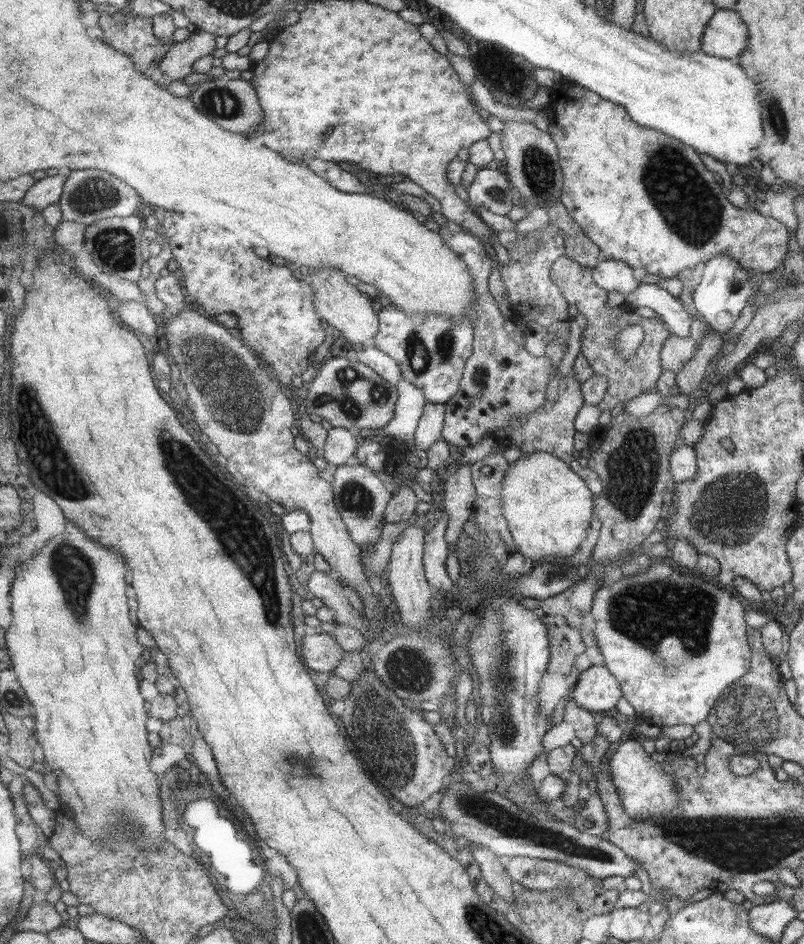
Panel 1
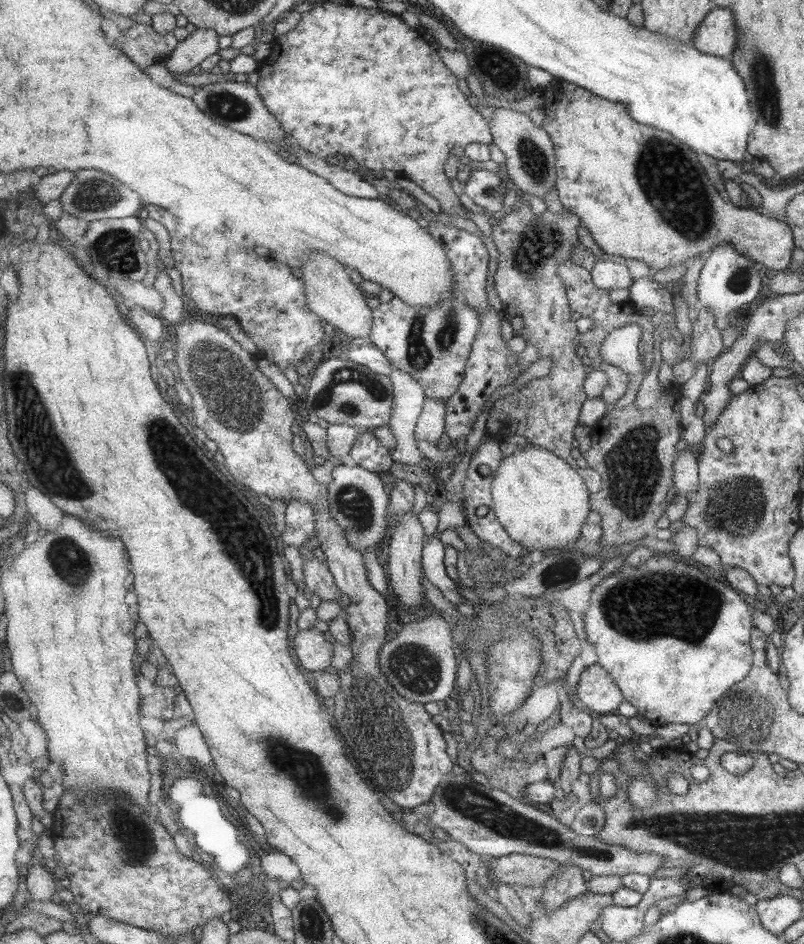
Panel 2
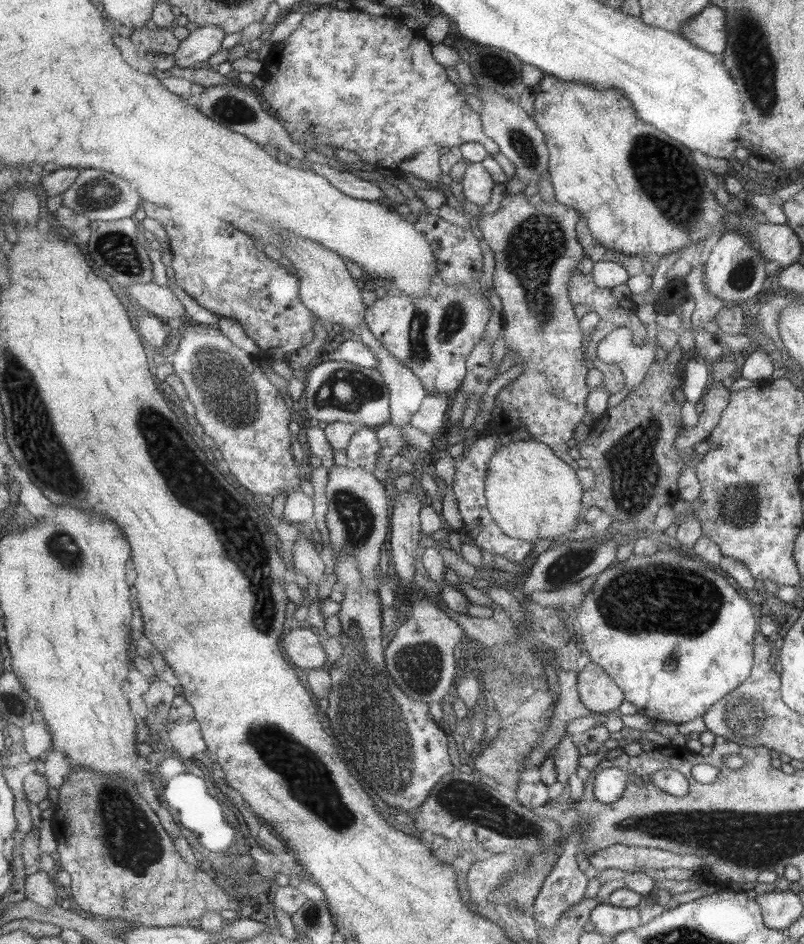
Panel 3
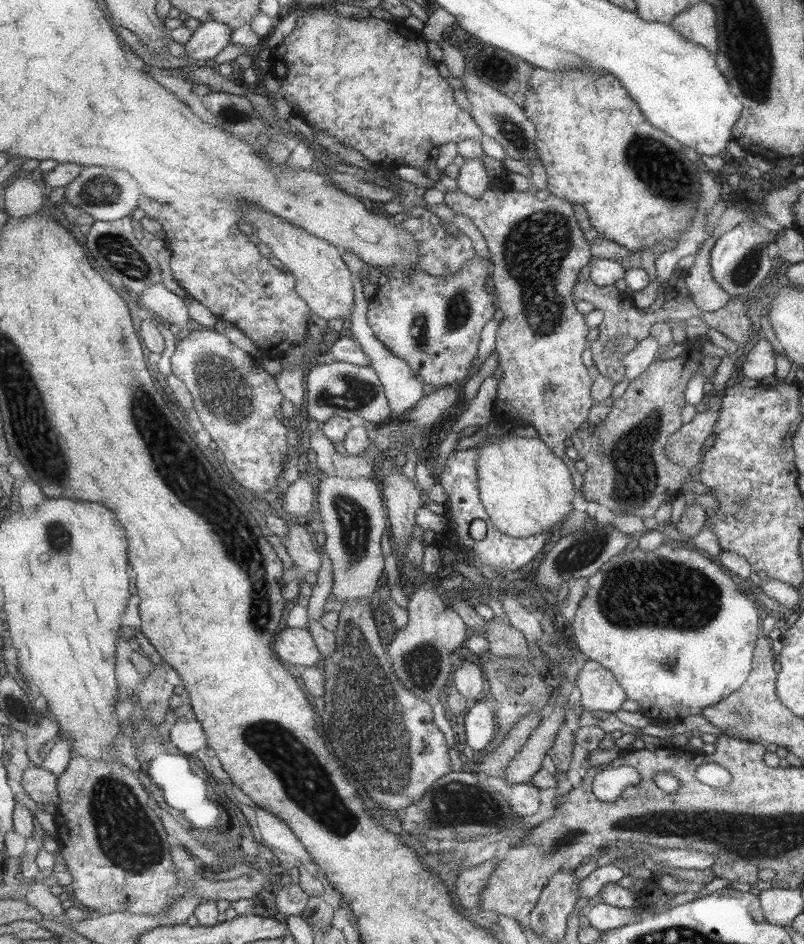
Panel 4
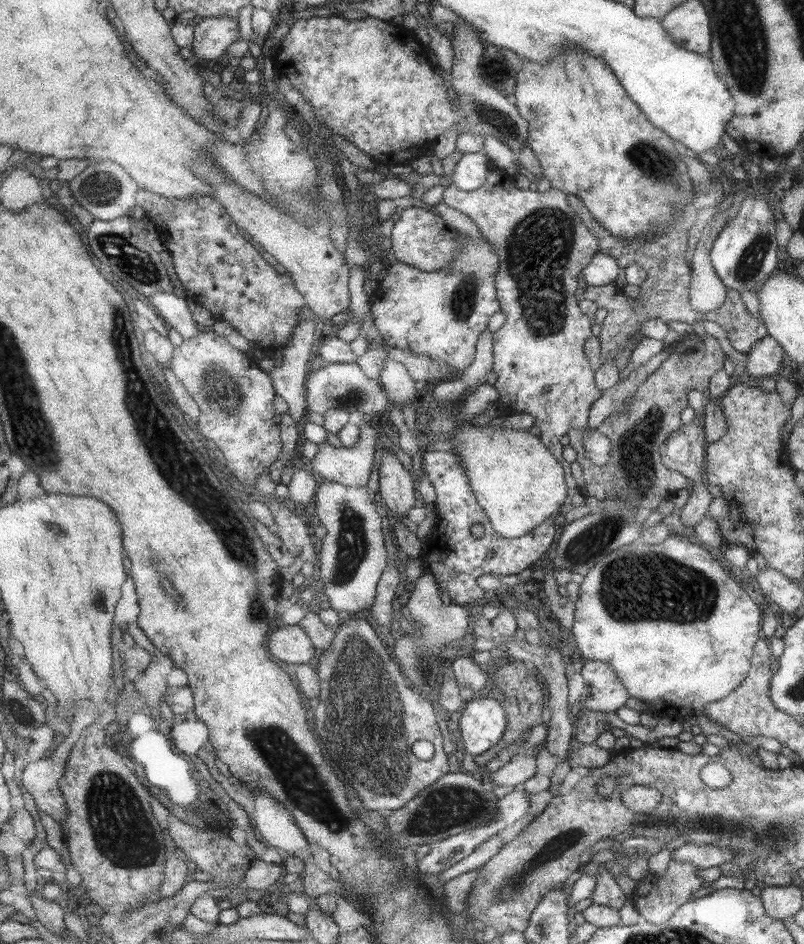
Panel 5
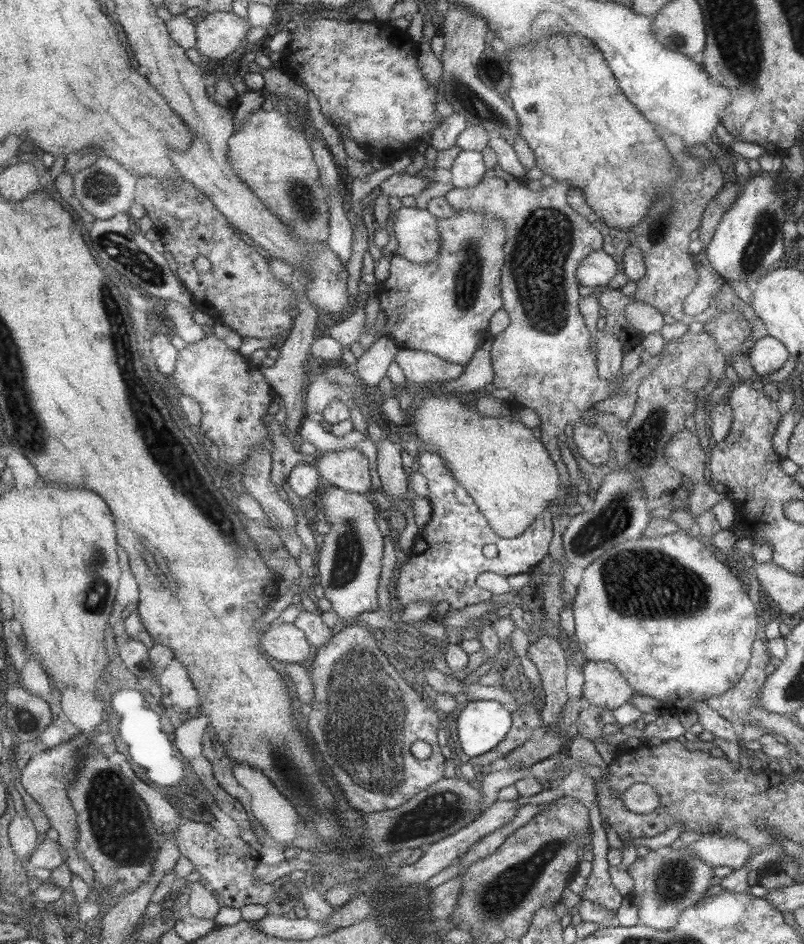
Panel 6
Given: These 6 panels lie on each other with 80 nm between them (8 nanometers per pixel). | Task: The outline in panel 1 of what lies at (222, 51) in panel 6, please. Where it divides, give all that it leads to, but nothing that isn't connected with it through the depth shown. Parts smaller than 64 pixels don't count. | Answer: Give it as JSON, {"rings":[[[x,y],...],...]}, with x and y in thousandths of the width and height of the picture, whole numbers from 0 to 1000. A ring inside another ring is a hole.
{"rings":[[[245,31],[235,42],[218,46],[199,68],[199,74],[206,78],[210,87],[226,85],[240,77],[244,64],[262,58],[267,53],[267,40],[269,36]]]}

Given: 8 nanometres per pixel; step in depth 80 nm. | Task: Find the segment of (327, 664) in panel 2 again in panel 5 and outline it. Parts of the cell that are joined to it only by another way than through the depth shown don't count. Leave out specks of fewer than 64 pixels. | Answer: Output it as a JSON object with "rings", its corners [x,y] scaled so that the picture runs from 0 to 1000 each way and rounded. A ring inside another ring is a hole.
{"rings":[[[350,662],[336,672],[337,693],[357,703],[379,704],[392,697],[391,680],[372,662]]]}

